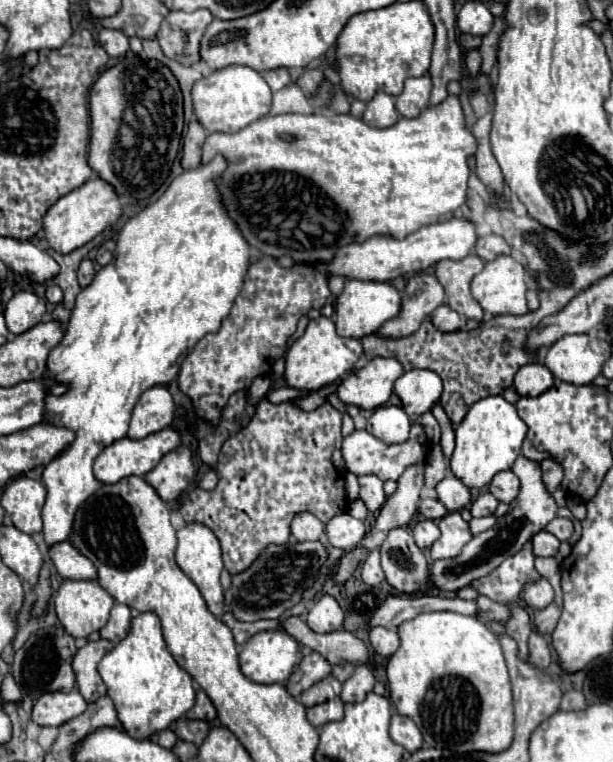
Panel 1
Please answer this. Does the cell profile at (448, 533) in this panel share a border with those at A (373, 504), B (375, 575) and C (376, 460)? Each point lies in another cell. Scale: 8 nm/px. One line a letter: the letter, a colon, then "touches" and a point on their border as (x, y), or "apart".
A: apart
B: apart
C: apart

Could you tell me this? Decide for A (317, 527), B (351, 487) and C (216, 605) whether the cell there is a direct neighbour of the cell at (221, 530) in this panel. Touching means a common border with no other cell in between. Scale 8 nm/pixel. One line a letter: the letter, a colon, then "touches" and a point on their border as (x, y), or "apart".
A: touches (303, 512)
B: touches (344, 488)
C: touches (214, 534)

